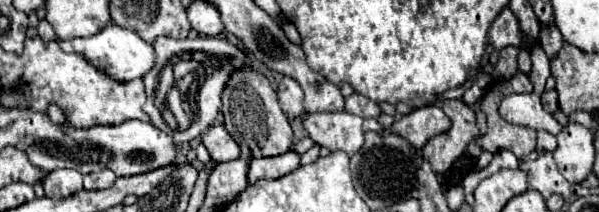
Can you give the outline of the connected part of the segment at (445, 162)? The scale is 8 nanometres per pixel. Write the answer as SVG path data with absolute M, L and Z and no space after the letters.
M443 101L441 109L451 119L451 129L425 143L421 155L431 163L433 171L443 175L451 171L453 163L467 151L467 145L477 139L479 129L475 125L475 113L463 101Z

